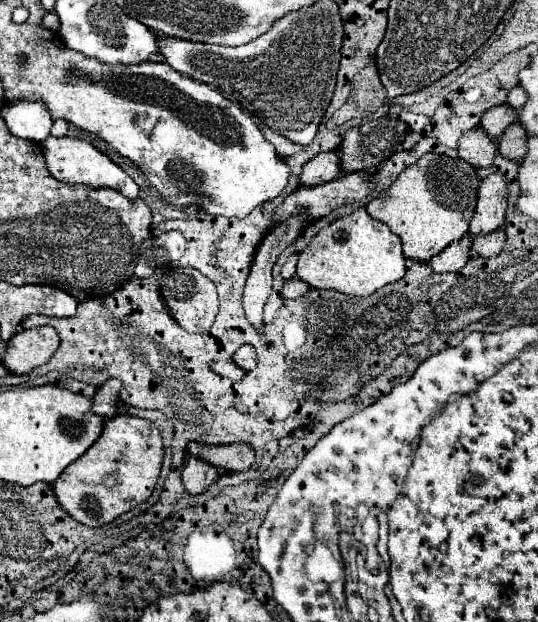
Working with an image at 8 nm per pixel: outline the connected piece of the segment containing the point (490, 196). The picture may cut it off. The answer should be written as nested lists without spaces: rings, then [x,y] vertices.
[[[493,173],[479,183],[477,209],[469,223],[471,235],[485,235],[505,225],[507,211],[507,179],[501,173]]]

